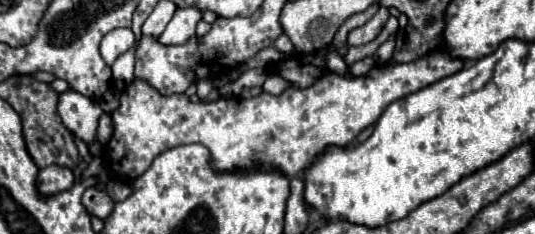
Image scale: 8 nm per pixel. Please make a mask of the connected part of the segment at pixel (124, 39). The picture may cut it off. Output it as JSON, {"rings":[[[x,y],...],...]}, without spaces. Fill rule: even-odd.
{"rings":[[[117,28],[111,34],[105,34],[101,40],[101,56],[107,62],[107,66],[113,66],[113,62],[125,54],[135,44],[135,34],[131,28]]]}

